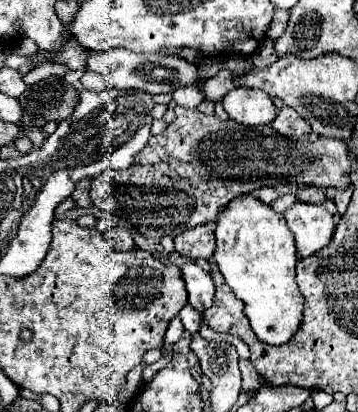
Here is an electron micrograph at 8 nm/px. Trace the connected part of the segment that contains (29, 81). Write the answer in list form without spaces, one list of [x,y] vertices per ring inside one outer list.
[[[46,63],[31,70],[29,73],[27,73],[27,75],[23,77],[23,80],[25,84],[29,87],[53,75],[64,77],[69,71],[70,70],[67,69],[67,67],[64,65],[59,65],[57,63]]]

